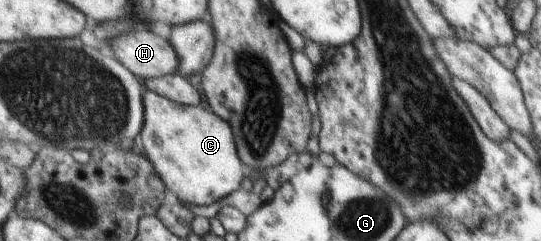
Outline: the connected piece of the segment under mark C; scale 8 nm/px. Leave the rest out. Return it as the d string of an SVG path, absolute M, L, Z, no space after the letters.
M146 90L145 123L139 133L142 141L143 155L161 179L166 192L174 194L183 205L208 205L216 199L222 199L235 192L242 181L242 163L238 159L233 131L229 123L218 117L212 110L204 109L200 104L182 105L169 98Z

